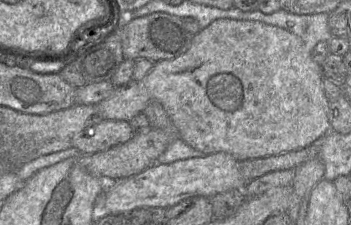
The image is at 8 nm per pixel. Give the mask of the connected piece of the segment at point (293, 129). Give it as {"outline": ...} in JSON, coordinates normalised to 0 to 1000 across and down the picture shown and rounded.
{"outline":[[[630,80],[610,89],[590,120],[556,151],[530,231],[496,262],[442,276],[433,311],[402,360],[373,360],[359,382],[330,387],[308,436],[291,444],[276,467],[293,516],[293,533],[368,542],[382,516],[405,502],[427,449],[450,449],[462,462],[487,542],[501,564],[510,613],[541,653],[578,676],[584,689],[644,676],[672,711],[692,716],[701,707],[783,693],[860,662],[886,644],[940,582],[934,533],[937,449],[926,427],[917,356],[920,324],[915,293],[892,267],[886,231],[872,218],[866,187],[852,160],[801,120],[741,93]]]}

